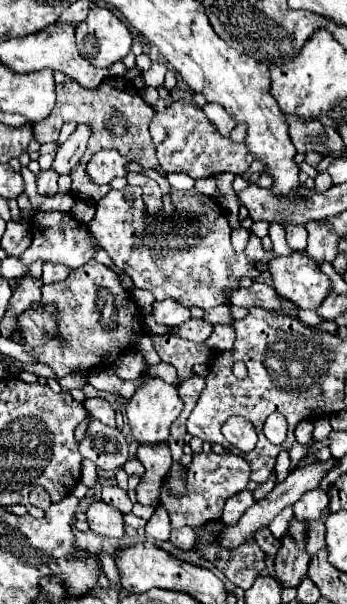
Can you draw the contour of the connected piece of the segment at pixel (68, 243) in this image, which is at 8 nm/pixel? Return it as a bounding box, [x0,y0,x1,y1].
[19,211,97,269]

